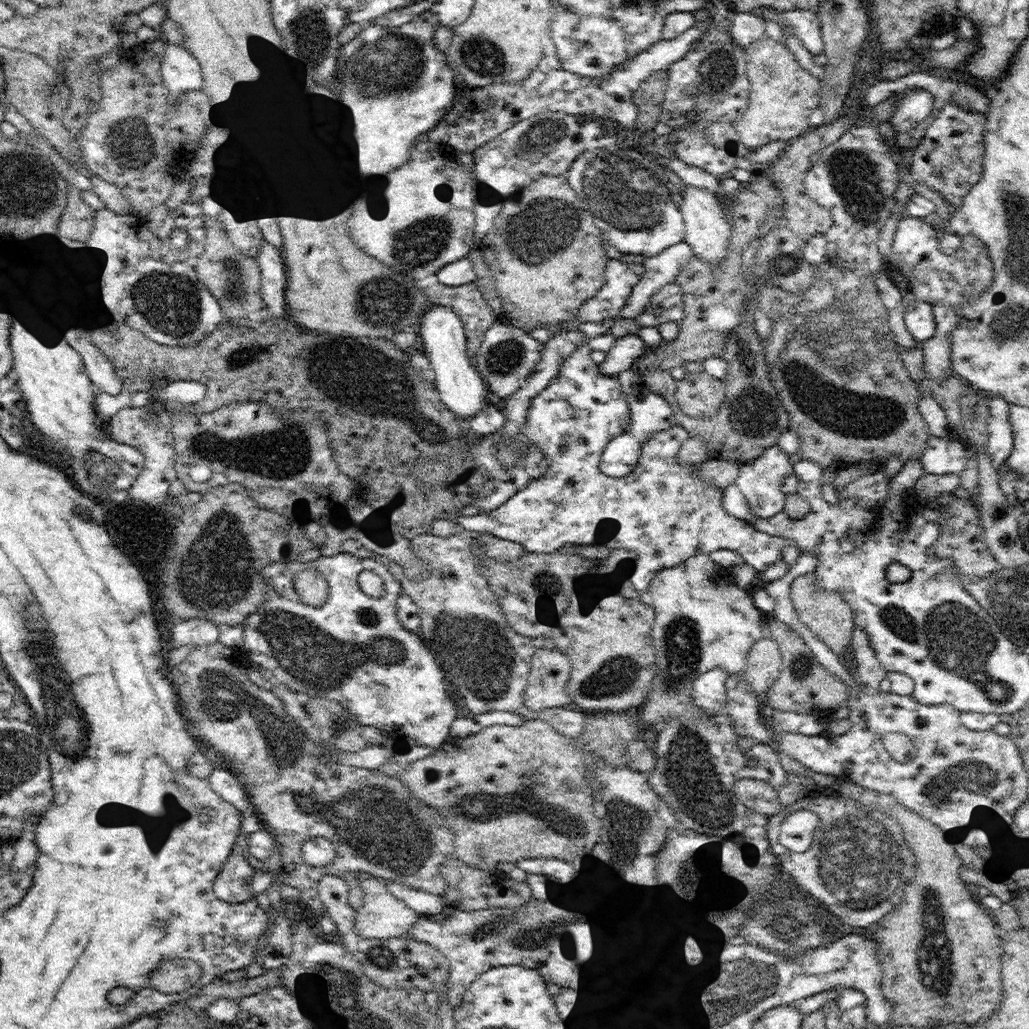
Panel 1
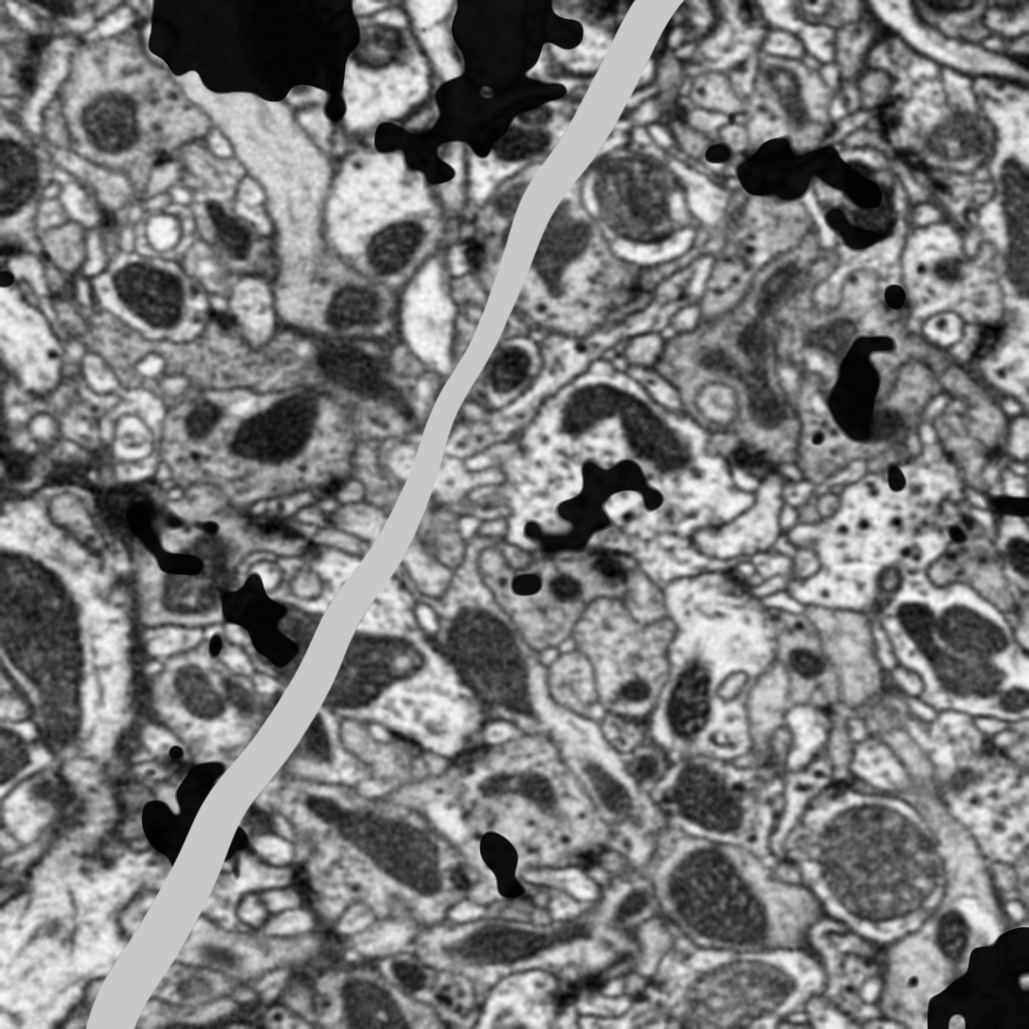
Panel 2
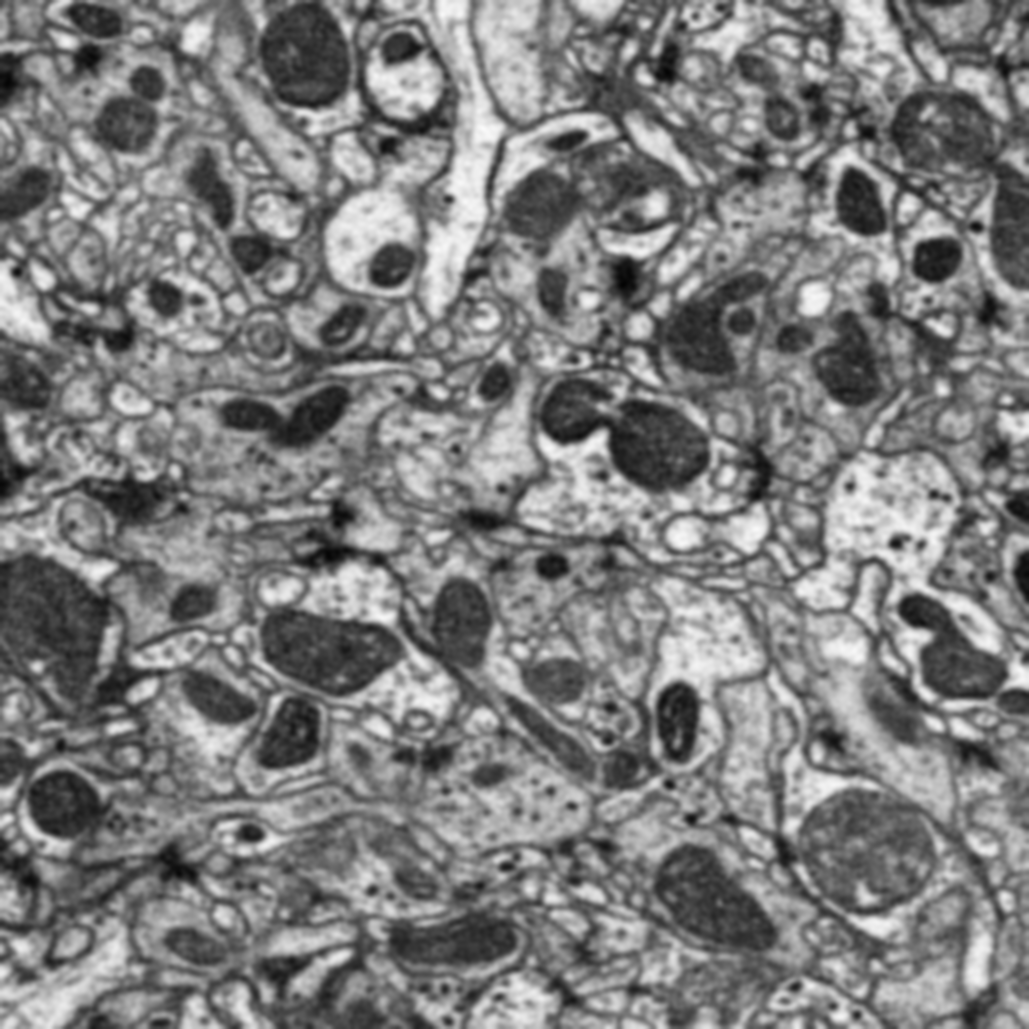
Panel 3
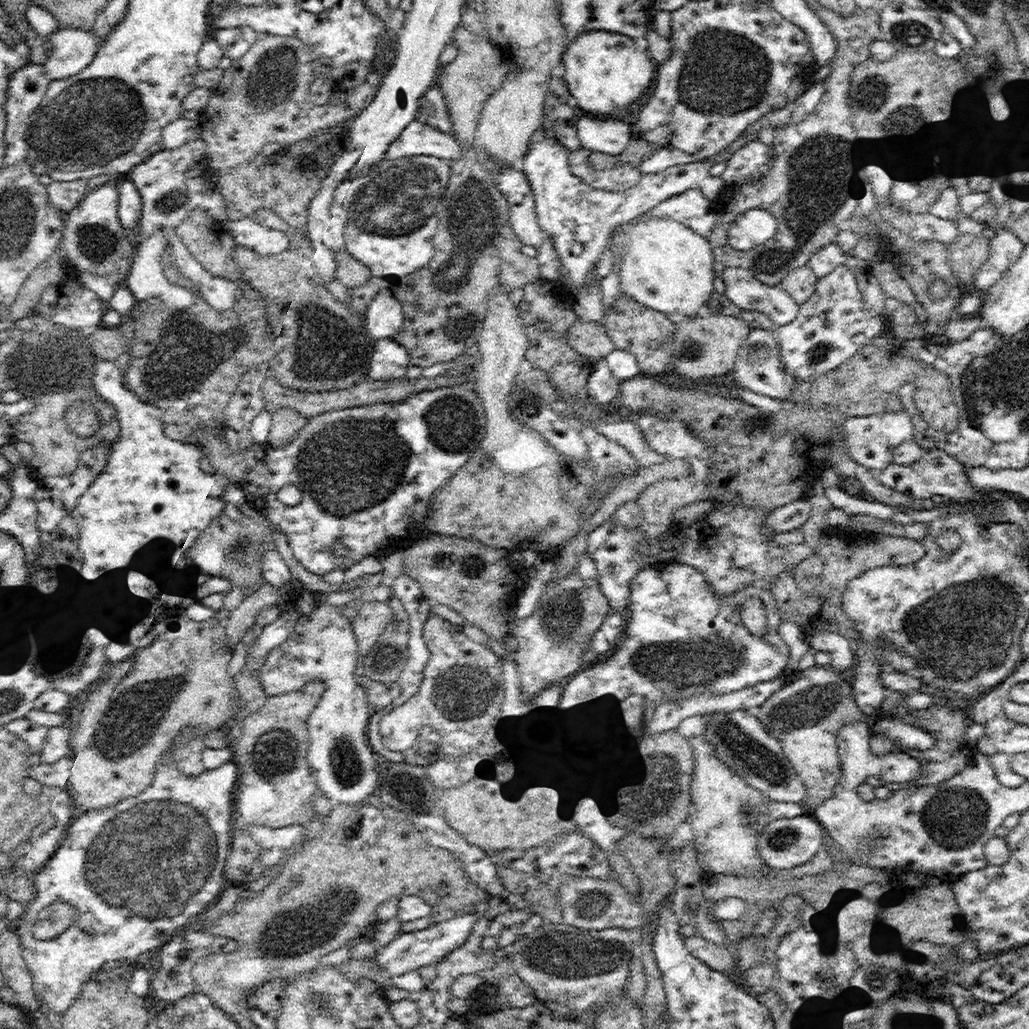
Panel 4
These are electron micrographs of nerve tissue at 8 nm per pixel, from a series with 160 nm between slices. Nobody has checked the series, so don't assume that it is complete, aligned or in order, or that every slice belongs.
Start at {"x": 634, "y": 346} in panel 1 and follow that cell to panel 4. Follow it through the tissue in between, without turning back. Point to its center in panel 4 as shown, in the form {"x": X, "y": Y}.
{"x": 383, "y": 316}

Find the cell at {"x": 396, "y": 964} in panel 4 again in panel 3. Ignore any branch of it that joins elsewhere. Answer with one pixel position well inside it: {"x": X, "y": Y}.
{"x": 580, "y": 927}

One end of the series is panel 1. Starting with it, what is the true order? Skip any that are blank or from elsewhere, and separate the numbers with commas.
1, 2, 3, 4

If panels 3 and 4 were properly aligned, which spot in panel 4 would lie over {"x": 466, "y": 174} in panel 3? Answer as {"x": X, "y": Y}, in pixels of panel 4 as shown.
{"x": 556, "y": 185}

